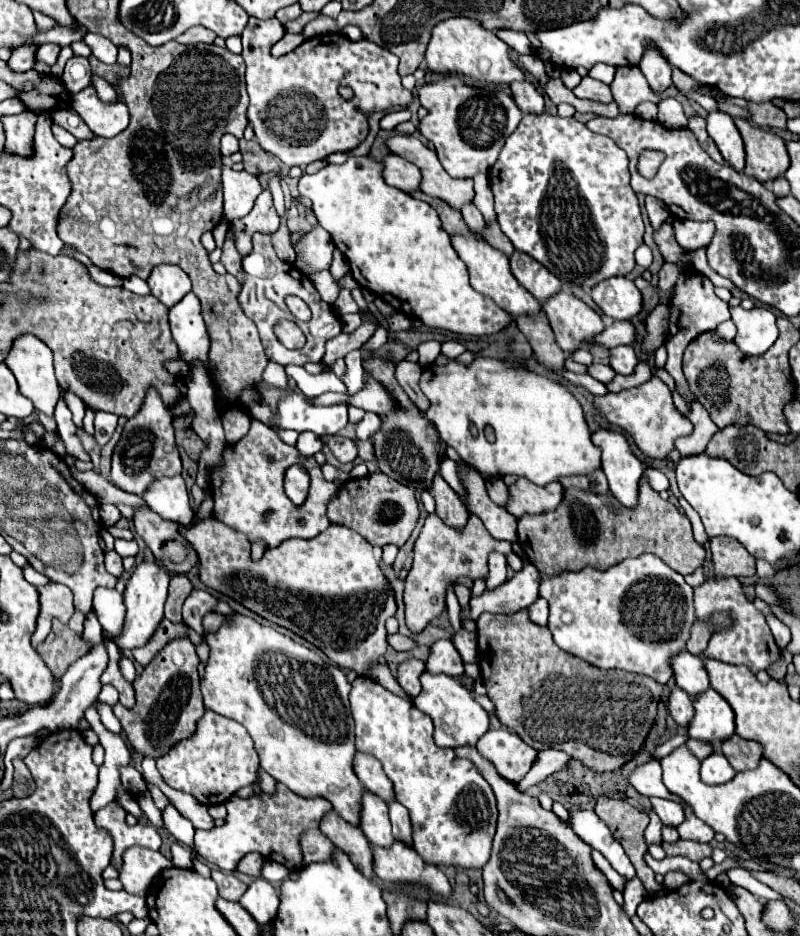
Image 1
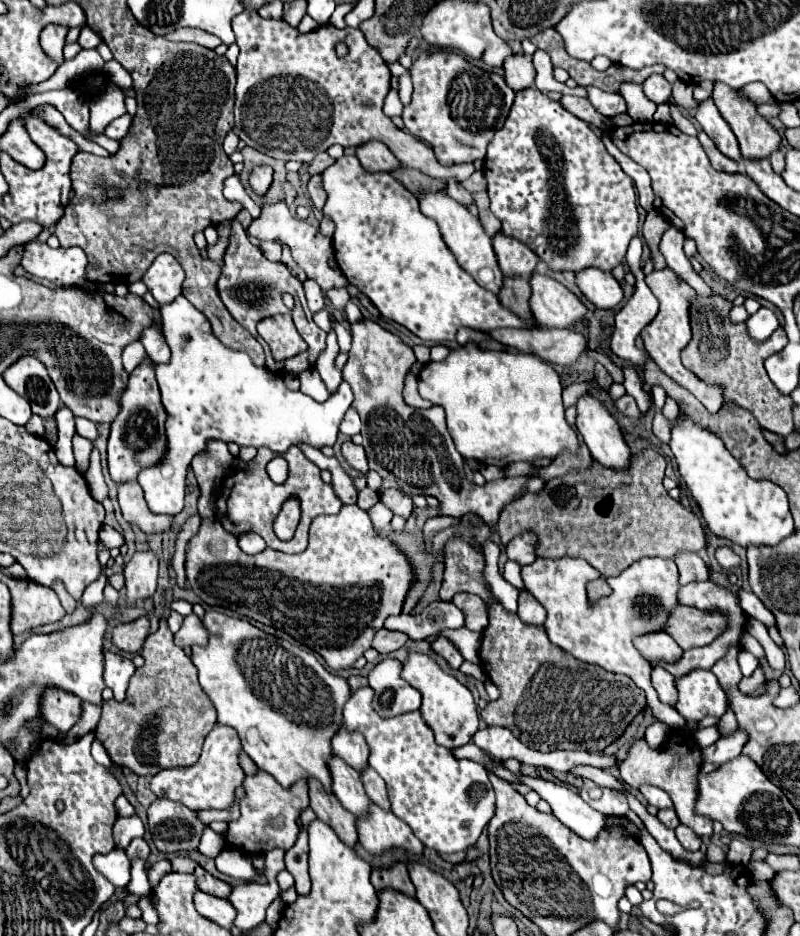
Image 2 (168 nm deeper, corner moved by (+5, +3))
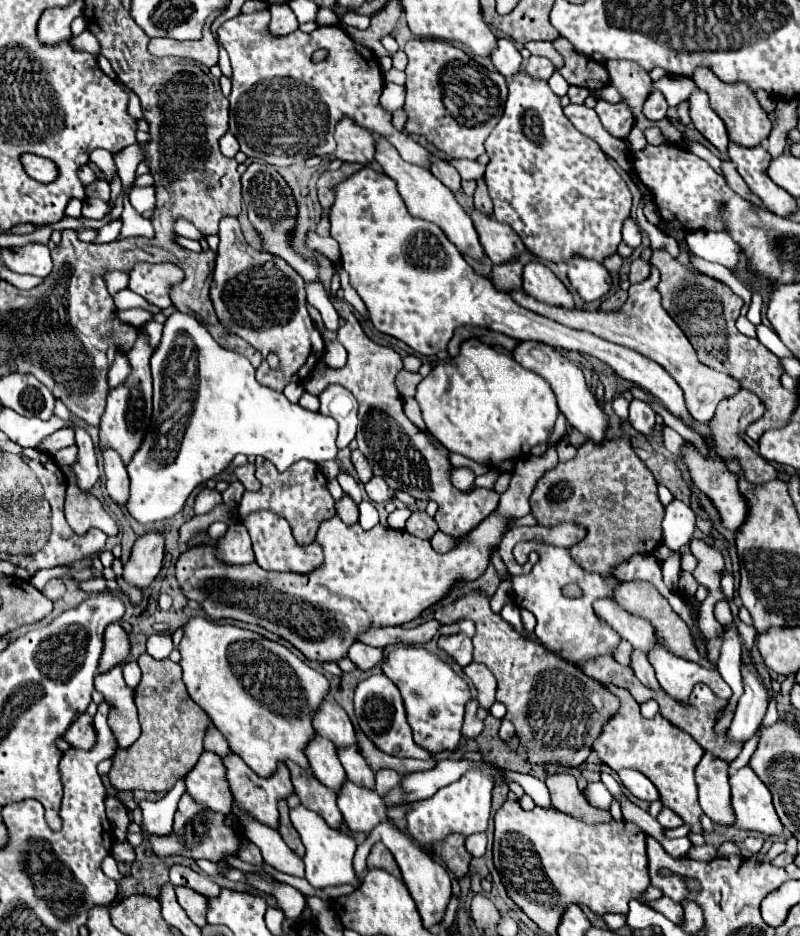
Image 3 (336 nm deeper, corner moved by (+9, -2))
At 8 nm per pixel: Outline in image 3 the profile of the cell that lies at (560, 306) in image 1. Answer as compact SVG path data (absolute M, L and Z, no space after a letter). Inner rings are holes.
M527 263L523 269L523 293L555 307L573 309L573 297L555 273L543 263Z

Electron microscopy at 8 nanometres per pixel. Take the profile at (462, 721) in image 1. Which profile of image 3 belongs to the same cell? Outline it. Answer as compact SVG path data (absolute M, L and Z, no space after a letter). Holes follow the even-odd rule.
M397 647L387 653L383 673L397 685L407 709L407 721L413 729L413 739L423 749L433 753L453 751L463 739L461 727L465 705L471 699L469 685L445 661L423 647Z

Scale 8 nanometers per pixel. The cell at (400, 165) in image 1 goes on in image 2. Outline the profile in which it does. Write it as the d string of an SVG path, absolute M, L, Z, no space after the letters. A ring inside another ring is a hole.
M371 140L369 144L357 146L355 156L369 172L391 172L399 166L399 160L393 156L393 152L379 140Z

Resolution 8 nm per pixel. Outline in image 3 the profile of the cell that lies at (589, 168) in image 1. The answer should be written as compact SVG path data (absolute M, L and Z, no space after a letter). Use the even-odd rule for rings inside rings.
M525 71L509 81L505 113L487 137L485 149L489 155L485 181L495 209L493 217L511 225L529 253L553 263L567 263L573 257L603 263L617 251L617 245L621 243L621 227L631 215L631 191L601 147L593 139L581 135L565 117L559 97L549 89L547 81L531 79Z

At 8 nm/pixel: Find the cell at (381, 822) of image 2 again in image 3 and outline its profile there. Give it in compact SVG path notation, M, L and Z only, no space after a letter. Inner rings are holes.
M347 781L339 791L337 805L353 833L369 835L379 823L393 823L393 819L387 815L389 809L383 805L383 799L375 791L359 789L351 781Z

